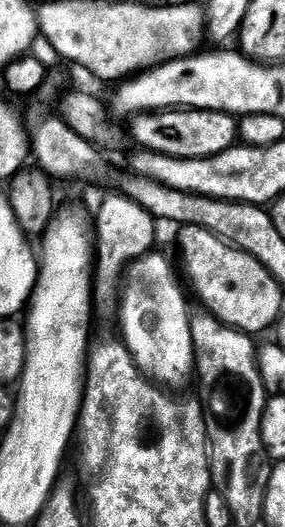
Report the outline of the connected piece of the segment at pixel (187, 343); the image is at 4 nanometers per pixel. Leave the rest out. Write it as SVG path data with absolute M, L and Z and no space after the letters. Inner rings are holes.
M148 252L126 267L117 322L123 325L123 342L131 353L130 361L144 379L163 386L183 386L196 373L191 314L170 260L155 253Z

